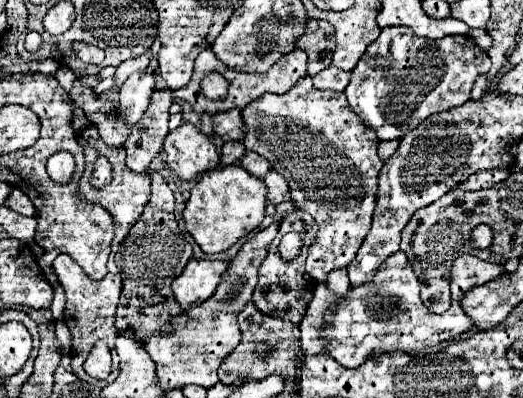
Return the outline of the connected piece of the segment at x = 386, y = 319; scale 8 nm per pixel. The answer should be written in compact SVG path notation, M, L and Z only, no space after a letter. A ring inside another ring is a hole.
M396 252L382 262L378 268L378 274L372 282L350 288L344 302L336 304L336 298L328 292L326 284L318 284L312 302L308 304L306 316L300 322L302 332L302 352L308 354L320 354L322 350L328 350L328 354L340 362L346 368L360 366L370 352L392 352L392 350L404 350L406 354L418 352L428 346L436 346L440 342L460 338L462 334L470 332L474 328L472 318L464 314L464 308L460 306L460 298L464 298L464 288L476 288L486 282L496 280L502 272L502 264L484 262L476 256L460 256L456 258L454 266L458 268L458 278L452 280L452 306L448 312L436 316L424 310L420 294L418 294L418 278L414 270L408 266L406 254ZM324 318L330 322L326 330L320 330L324 324Z

